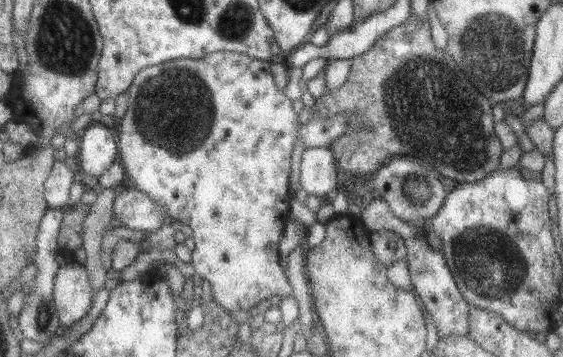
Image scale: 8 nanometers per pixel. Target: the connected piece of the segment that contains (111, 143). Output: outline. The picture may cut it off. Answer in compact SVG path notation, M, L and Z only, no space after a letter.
M94 123L80 133L80 140L80 173L99 179L120 158L119 139L106 125Z

